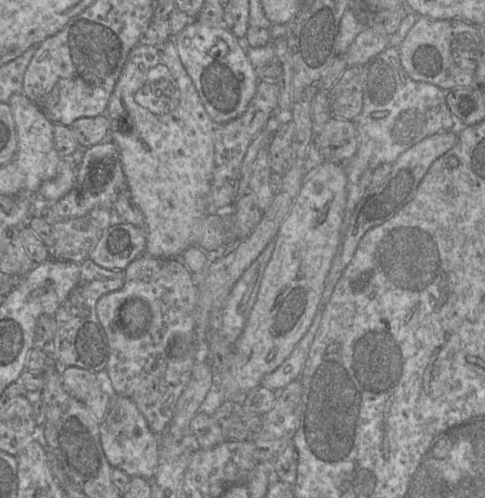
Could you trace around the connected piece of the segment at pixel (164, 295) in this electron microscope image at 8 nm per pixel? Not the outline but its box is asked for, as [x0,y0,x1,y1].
[96,251,204,435]

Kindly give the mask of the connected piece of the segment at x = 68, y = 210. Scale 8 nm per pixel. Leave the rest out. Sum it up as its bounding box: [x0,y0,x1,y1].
[34,141,127,222]

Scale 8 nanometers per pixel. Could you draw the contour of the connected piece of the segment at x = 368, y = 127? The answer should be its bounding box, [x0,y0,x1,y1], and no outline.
[342,47,464,216]

